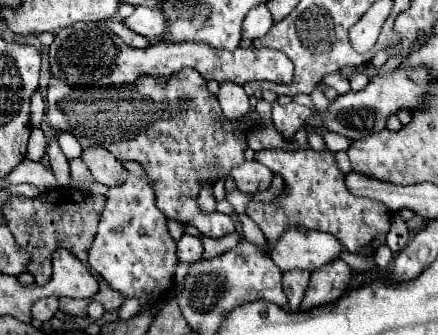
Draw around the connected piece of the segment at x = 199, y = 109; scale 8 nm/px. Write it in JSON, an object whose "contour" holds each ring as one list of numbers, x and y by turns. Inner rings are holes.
{"contour":[[183,69,169,79,141,77,133,85,125,87,71,87,61,79,51,77,47,89,47,117,53,129,73,133,83,149,103,147,109,149,121,161,137,161,145,167,155,191,155,205,169,219,183,225,193,225,205,237,223,237,235,231,235,223,225,213,201,213,197,209,197,193,201,191,201,179,213,181,225,179,237,163,243,163,243,151,247,149,245,137,233,137,233,133,221,133,221,107,219,101,207,91,205,79,193,71]]}

